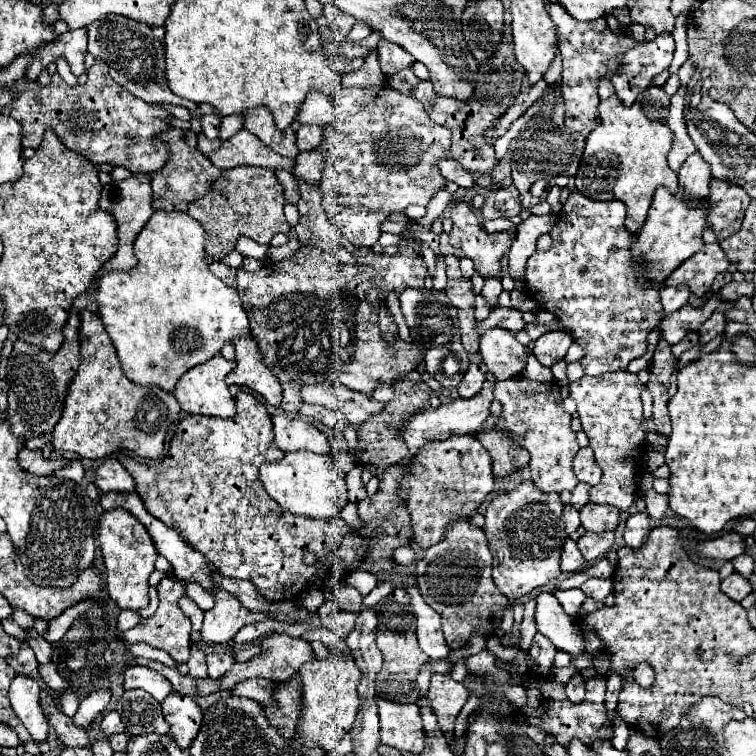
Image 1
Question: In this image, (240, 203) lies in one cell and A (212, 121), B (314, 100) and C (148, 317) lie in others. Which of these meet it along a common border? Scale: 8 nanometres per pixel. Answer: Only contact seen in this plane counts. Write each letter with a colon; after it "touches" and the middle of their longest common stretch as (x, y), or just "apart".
A: apart
B: apart
C: touches (204, 230)

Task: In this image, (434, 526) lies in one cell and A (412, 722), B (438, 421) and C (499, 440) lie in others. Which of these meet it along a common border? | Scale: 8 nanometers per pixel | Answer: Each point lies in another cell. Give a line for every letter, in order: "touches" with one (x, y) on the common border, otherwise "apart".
A: apart
B: touches (442, 440)
C: touches (488, 454)

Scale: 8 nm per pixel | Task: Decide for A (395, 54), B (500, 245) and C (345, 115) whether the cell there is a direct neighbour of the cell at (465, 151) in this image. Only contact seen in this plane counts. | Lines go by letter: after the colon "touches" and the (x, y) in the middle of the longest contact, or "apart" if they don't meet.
A: touches (398, 71)
B: apart
C: touches (426, 112)

